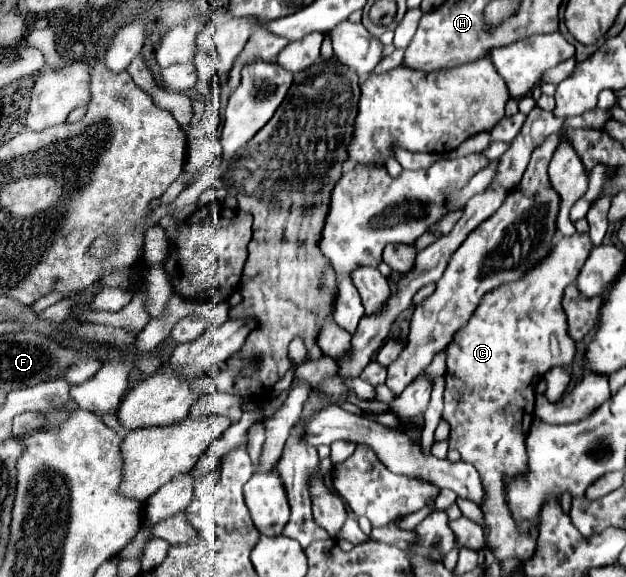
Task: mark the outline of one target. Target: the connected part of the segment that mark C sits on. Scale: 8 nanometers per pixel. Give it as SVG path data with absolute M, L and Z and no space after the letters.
M574 233L572 237L562 237L554 247L552 255L524 275L524 279L516 279L516 283L504 283L504 287L496 287L496 291L488 291L484 299L480 299L476 311L468 319L468 323L456 331L452 343L446 347L446 389L444 389L444 419L450 423L450 447L458 449L462 461L474 465L484 481L488 491L486 503L482 505L486 525L490 527L488 545L502 561L506 557L528 559L536 551L536 529L528 523L528 529L516 527L516 521L508 513L508 505L504 499L504 473L524 471L528 467L526 455L526 437L534 419L534 399L536 385L542 381L544 373L554 365L570 365L576 353L574 341L568 337L566 315L562 309L562 293L564 289L576 281L586 257L592 251L592 241L588 233Z

